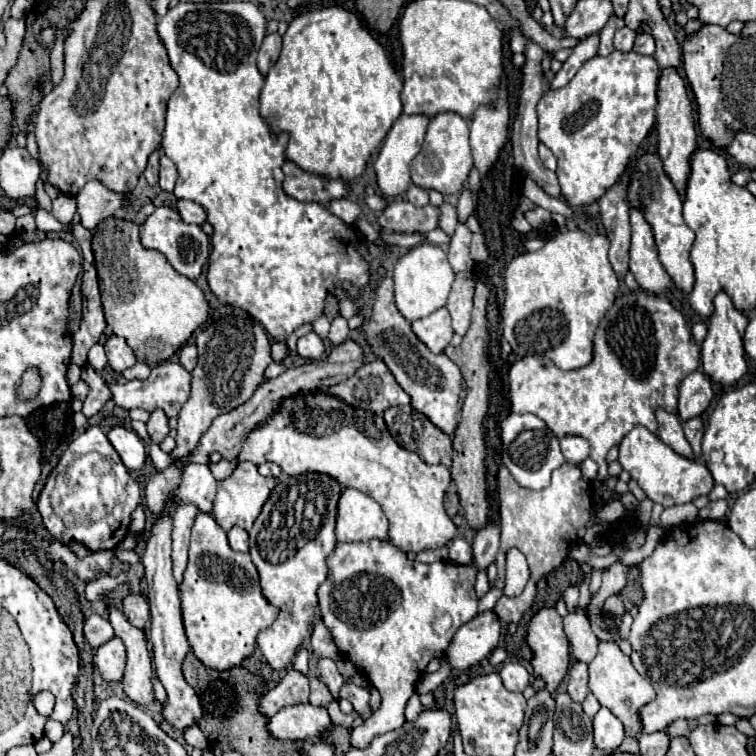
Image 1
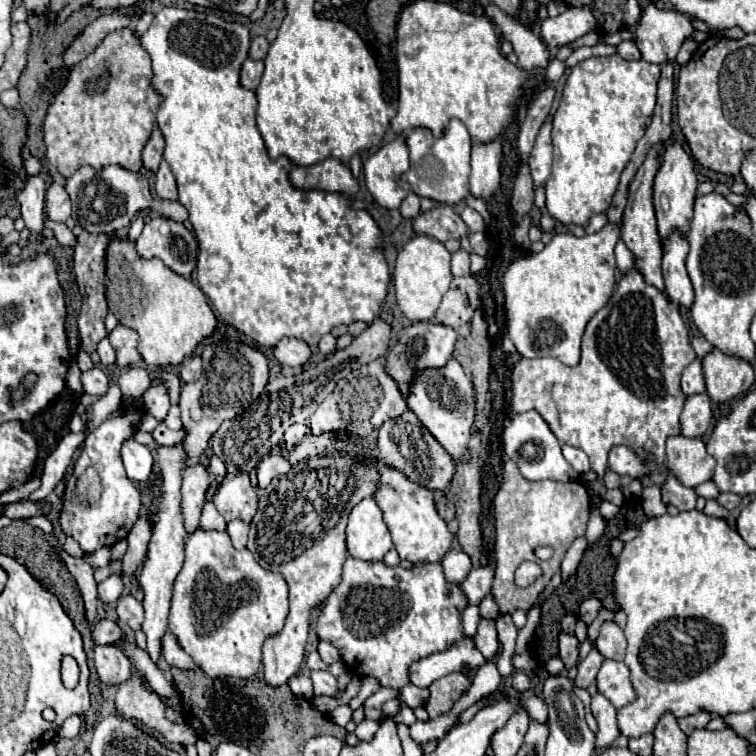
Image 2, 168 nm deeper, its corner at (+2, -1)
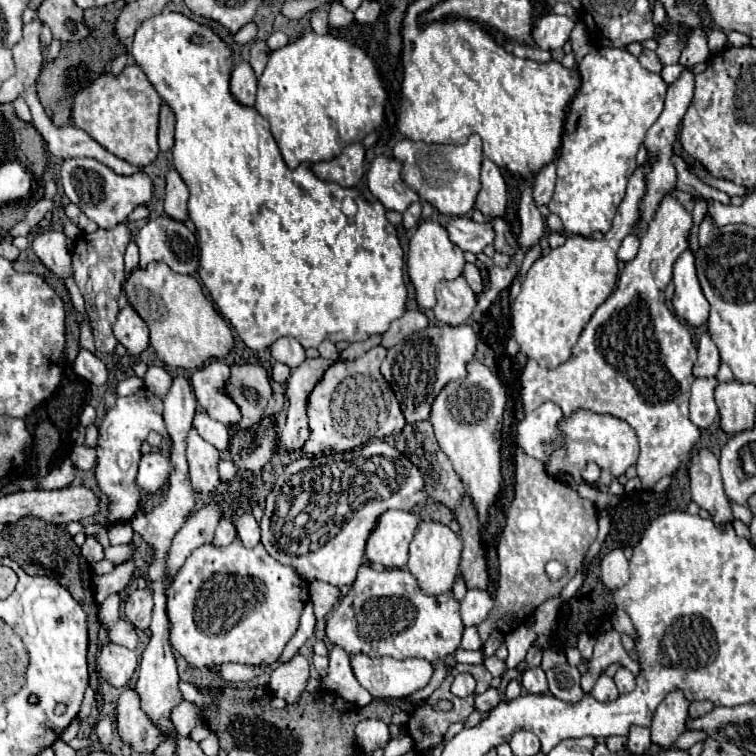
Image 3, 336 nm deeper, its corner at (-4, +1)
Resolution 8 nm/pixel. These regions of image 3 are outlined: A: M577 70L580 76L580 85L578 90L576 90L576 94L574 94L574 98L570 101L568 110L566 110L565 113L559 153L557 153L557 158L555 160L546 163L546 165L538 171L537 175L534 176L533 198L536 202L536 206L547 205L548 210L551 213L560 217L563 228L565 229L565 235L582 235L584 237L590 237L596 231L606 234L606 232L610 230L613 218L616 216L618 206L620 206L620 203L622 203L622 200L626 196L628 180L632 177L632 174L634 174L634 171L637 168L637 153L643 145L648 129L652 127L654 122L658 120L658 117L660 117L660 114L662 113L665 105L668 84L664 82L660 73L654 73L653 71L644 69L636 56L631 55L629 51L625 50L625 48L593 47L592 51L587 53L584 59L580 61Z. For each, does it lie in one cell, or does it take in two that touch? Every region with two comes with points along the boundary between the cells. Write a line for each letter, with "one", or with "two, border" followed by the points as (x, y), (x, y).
A: two, border (556, 159), (554, 190), (548, 205)

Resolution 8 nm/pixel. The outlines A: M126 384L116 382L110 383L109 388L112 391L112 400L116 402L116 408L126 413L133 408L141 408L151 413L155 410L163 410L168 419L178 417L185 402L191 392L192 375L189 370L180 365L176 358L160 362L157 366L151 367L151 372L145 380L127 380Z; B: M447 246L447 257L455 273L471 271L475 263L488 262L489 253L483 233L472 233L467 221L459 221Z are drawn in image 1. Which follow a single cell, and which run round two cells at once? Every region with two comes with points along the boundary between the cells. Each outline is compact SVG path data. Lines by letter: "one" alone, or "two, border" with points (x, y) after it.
A: one
B: two, border (473, 233), (468, 246), (468, 253), (475, 262)

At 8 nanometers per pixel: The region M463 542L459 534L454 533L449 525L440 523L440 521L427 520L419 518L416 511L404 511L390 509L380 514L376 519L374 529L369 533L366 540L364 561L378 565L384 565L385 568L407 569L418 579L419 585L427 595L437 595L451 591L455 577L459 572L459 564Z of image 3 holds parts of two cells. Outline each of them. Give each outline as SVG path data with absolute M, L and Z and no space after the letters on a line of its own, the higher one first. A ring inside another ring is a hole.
M390 509L380 514L366 540L364 561L385 568L406 569L417 521L416 511Z
M419 518L414 538L409 546L407 570L418 579L419 585L427 595L437 595L451 591L459 564L463 542L459 534L454 533L449 525L440 521Z

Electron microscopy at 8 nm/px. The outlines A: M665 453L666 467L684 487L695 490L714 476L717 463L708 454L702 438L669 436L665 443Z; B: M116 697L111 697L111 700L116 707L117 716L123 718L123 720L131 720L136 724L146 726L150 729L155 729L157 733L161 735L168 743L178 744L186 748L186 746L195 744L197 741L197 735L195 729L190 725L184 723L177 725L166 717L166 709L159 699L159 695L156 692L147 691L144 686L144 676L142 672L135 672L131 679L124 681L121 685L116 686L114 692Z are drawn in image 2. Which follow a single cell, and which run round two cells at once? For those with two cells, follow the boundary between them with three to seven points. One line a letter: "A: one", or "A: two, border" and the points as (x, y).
A: one
B: one

